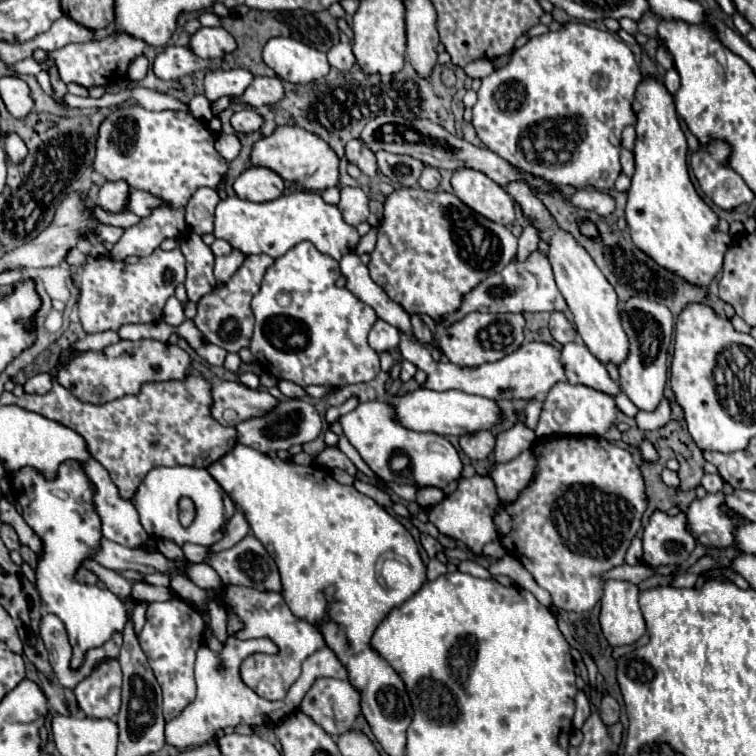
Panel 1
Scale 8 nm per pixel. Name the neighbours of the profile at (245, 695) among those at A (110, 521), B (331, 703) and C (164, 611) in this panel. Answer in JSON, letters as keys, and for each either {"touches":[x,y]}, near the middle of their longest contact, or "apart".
{"A":"apart","B":{"touches":[316,679]},"C":{"touches":[195,683]}}

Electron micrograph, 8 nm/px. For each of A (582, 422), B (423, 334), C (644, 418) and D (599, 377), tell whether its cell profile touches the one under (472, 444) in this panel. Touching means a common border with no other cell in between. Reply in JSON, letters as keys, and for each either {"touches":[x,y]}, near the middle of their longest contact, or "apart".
{"A":"apart","B":"apart","C":"apart","D":"apart"}

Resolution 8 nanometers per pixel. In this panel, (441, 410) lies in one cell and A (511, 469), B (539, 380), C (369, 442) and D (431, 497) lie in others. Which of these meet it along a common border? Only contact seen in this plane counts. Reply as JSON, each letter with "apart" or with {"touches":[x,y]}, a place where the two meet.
{"A":"apart","B":{"touches":[459,390]},"C":{"touches":[409,427]},"D":"apart"}

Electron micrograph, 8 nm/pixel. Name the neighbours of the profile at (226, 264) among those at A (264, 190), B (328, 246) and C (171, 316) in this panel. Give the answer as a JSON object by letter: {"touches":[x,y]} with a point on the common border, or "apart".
{"A":"apart","B":{"touches":[240,251]},"C":"apart"}

